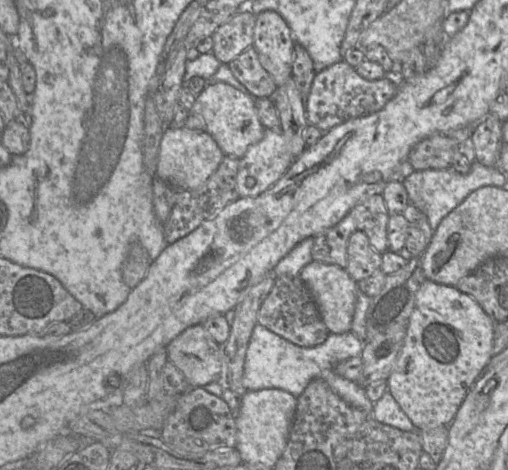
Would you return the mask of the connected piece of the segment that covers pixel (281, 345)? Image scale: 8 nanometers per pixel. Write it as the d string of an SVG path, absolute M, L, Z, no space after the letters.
M257 323L245 355L243 386L247 391L281 389L298 398L312 380L321 379L346 403L372 417L374 403L367 398L365 388L334 372L340 362L360 357L363 346L364 342L350 331L343 334L330 333L322 344L315 347L299 347Z

